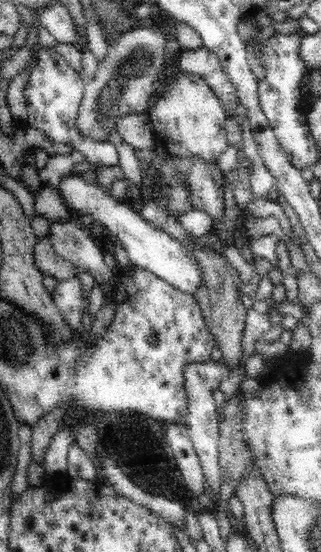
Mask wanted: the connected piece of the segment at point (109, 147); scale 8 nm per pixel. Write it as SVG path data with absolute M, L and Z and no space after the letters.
M54 46L51 48L42 48L42 50L38 50L38 54L36 54L36 58L38 58L38 62L36 64L40 64L40 68L36 70L36 72L32 72L30 74L30 80L28 80L28 98L25 98L24 100L28 100L28 126L34 126L34 128L40 128L44 134L48 134L48 138L50 140L54 140L54 142L60 142L60 144L69 144L73 147L74 151L78 151L84 155L86 158L86 161L91 162L92 164L96 165L97 162L98 164L105 165L106 167L111 167L111 166L117 166L119 165L119 154L114 147L114 144L108 142L106 144L103 144L102 142L97 142L92 139L86 139L82 137L80 134L80 131L78 129L78 122L77 122L77 114L79 112L79 104L80 101L83 100L83 86L85 85L85 79L82 78L80 73L78 73L65 59L62 57L58 52L56 52L56 49L54 49Z

